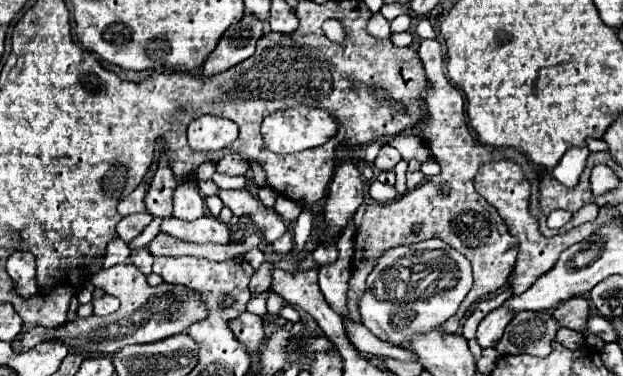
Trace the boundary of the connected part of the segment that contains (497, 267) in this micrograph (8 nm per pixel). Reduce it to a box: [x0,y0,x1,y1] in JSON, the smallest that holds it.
[349,40,599,334]

